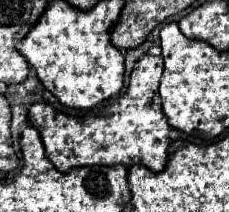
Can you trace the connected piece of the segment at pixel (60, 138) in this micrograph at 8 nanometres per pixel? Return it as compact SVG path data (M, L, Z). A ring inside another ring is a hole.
M144 55L132 71L126 95L100 115L74 117L58 113L48 103L34 103L28 111L28 121L38 129L46 147L46 157L50 157L54 167L62 173L86 165L146 165L150 171L162 171L168 161L168 133L172 127L162 111L162 101L158 95L160 75L162 57Z

